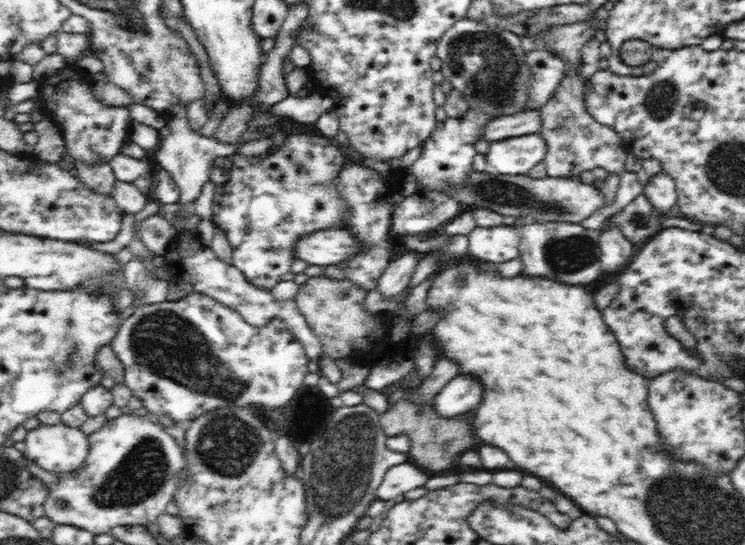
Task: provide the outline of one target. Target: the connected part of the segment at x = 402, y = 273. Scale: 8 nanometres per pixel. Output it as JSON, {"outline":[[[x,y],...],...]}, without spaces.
{"outline":[[[404,250],[402,255],[390,261],[377,284],[381,294],[390,299],[402,292],[408,286],[421,257],[418,251]]]}

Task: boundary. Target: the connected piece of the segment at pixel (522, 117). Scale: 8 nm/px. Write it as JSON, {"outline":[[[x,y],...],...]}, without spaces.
{"outline":[[[538,109],[514,114],[514,116],[502,116],[484,126],[482,139],[492,142],[525,134],[540,133],[541,126],[542,114]]]}

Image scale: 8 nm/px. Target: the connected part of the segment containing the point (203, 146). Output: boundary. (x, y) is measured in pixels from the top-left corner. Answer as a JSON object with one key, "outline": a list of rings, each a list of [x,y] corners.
{"outline":[[[176,103],[170,107],[170,116],[168,116],[160,137],[160,146],[158,146],[156,158],[162,169],[171,173],[171,177],[179,189],[178,203],[180,205],[189,204],[198,198],[202,192],[202,186],[209,180],[213,162],[218,156],[229,159],[243,145],[242,141],[224,143],[224,141],[218,141],[216,137],[204,137],[198,131],[192,130],[190,123],[188,123],[187,106],[184,103]]]}

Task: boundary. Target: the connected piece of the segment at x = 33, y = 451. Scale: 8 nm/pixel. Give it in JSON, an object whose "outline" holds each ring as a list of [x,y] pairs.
{"outline":[[[40,423],[37,428],[27,431],[23,455],[36,462],[46,471],[58,475],[79,469],[88,458],[87,434],[64,423],[48,425]]]}

